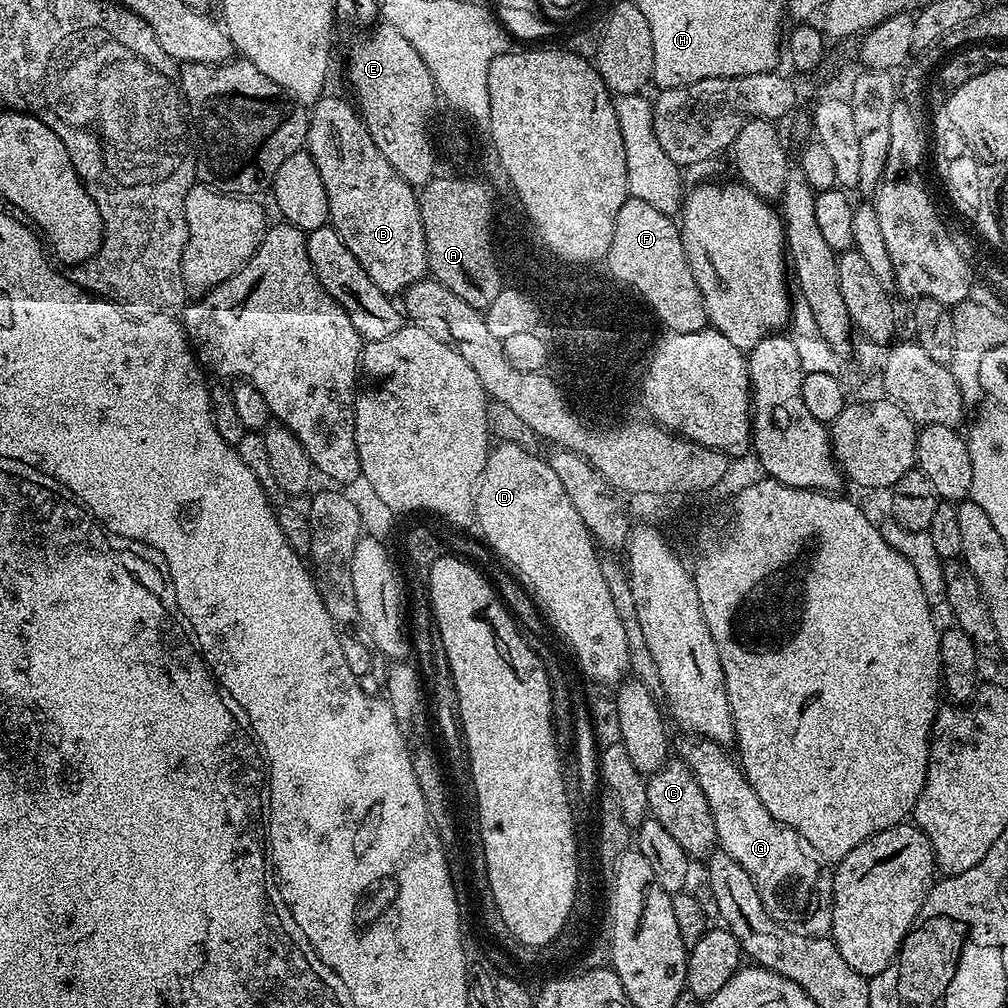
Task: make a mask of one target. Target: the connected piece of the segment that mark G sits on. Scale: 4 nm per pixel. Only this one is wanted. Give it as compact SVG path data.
M688 738L678 752L679 757L687 764L698 778L698 786L702 786L702 794L706 794L706 802L710 806L710 814L714 818L714 830L716 831L716 843L750 878L754 878L754 886L758 890L758 898L762 898L762 906L770 914L770 918L777 920L784 928L790 928L794 932L801 932L804 936L827 937L832 931L832 893L816 892L820 884L821 861L806 847L800 835L779 824L762 806L758 794L750 786L750 782L744 777L744 769L735 759L732 760L725 753L721 745L711 740Z

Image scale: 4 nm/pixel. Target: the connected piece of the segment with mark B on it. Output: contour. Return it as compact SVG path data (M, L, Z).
M325 94L311 105L306 151L314 158L314 166L322 174L322 186L326 186L328 219L350 254L358 258L378 290L403 294L411 284L425 279L428 272L420 201L413 185L407 184L382 158L359 111L349 101L348 104Z

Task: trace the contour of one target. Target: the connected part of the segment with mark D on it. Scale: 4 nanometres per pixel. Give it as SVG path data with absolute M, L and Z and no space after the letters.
M501 442L489 451L488 461L476 484L475 523L480 523L483 543L489 549L492 547L513 568L511 571L518 577L521 587L532 597L551 631L556 631L572 647L581 670L590 679L597 680L600 683L597 685L619 685L629 671L628 639L622 630L622 621L614 611L610 590L602 578L601 557L596 556L597 545L586 530L582 518L578 518L574 502L570 502L566 490L562 490L558 474L554 474L547 459L539 460L536 455L535 451L528 451L522 446Z

